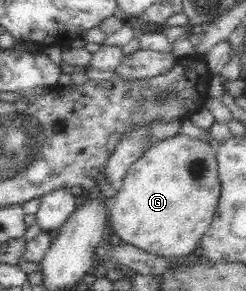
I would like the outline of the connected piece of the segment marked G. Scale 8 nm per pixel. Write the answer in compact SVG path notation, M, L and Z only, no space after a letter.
M175 135L149 147L131 165L123 184L111 198L109 207L113 233L121 238L121 242L159 257L181 259L193 253L208 231L220 199L221 183L216 153L216 144L185 135Z

